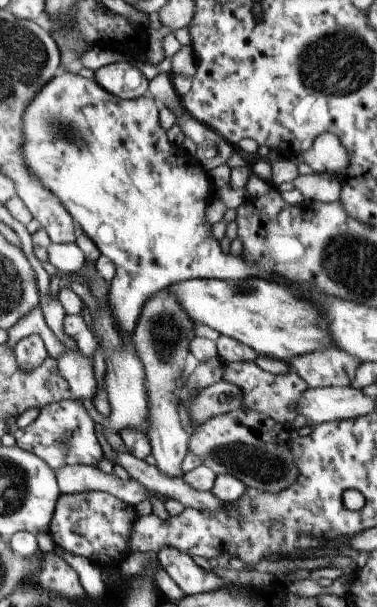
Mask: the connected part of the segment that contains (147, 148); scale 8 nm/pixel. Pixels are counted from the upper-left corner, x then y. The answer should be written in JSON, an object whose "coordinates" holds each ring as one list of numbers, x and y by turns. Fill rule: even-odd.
{"coordinates":[[59,71,37,92,37,96,29,102,29,106,25,108,25,114,21,118,21,122,23,122,23,146,21,146,21,150,23,150,23,158,29,166,29,170,37,175,39,182,51,194,55,194,59,198,65,210,70,212,73,220,79,224,81,231,89,236,100,252,116,266,116,274,109,283,109,306,111,306,111,314,113,314,113,320,115,320,117,328,121,328,127,334,133,334,143,304,153,294,157,294,161,288,177,284,177,282,191,279,243,280,243,278,265,278,265,280,273,278,275,282,287,281,282,276,269,274,269,272,253,266,250,262,245,262,241,255,233,256,230,252,223,252,219,241,213,238,212,225,205,218,205,207,212,201,214,195,213,182,194,153,190,153,185,147,176,145,167,139,166,130,159,122,159,111,159,104,149,95,123,100,109,94,107,90,103,90,95,82,95,79,87,79,77,72]]}

